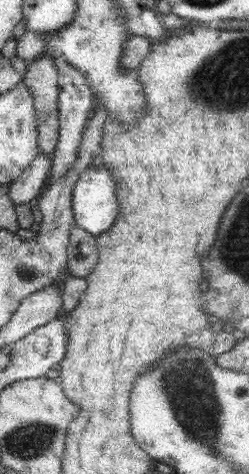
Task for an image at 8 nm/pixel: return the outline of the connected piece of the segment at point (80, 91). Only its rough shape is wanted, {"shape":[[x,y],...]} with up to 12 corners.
{"shape":[[56,61],[59,140],[48,182],[68,176],[94,108],[80,71]]}

